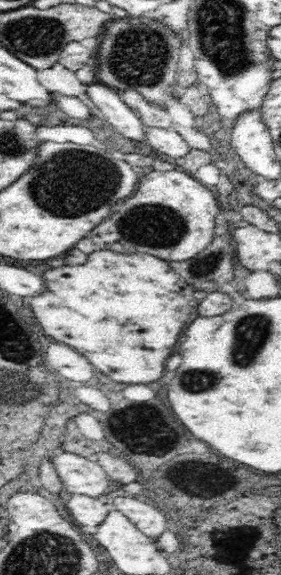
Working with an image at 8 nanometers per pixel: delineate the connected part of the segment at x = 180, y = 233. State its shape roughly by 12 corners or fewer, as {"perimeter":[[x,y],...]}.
{"perimeter":[[149,172],[91,230],[105,250],[185,262],[215,236],[213,188]]}

